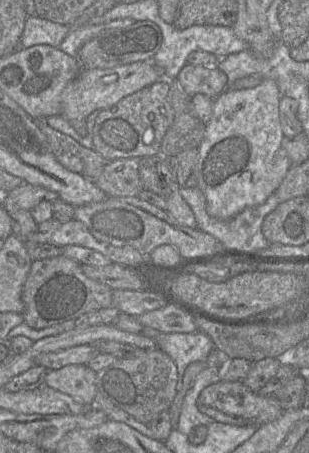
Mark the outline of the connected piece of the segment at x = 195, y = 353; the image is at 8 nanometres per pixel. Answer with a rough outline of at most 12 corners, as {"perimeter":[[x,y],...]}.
{"perimeter":[[204,332],[160,333],[155,341],[177,366],[177,391],[186,368],[215,348]]}

